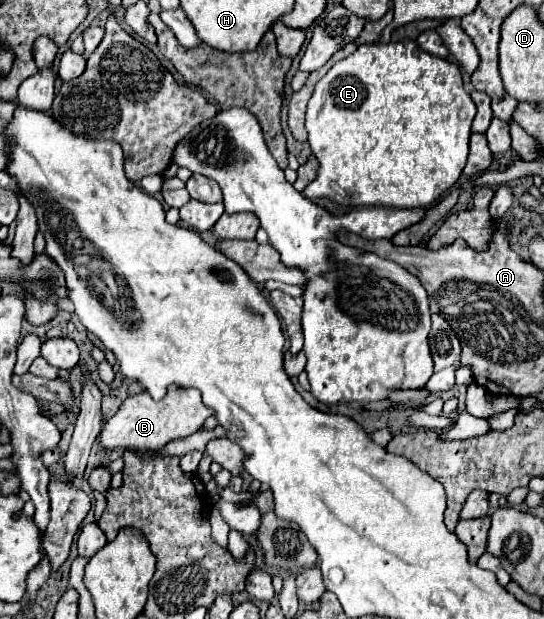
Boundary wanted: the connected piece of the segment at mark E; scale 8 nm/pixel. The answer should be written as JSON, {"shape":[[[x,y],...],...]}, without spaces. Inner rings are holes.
{"shape":[[[412,40],[362,44],[354,54],[336,62],[316,84],[308,102],[306,130],[312,154],[318,158],[318,176],[304,188],[306,198],[336,200],[342,206],[426,208],[456,184],[468,160],[470,126],[476,106],[464,90],[456,62],[432,56]]]}

